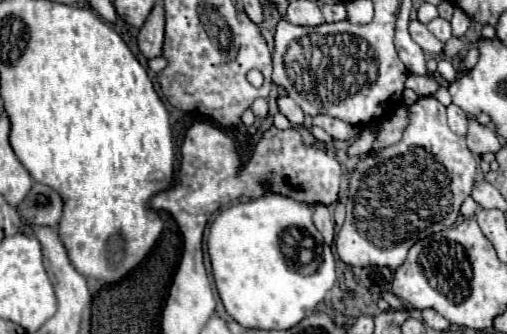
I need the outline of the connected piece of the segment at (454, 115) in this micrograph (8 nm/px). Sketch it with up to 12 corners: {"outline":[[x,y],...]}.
{"outline":[[459,106],[447,108],[449,128],[467,136],[467,116]]}

